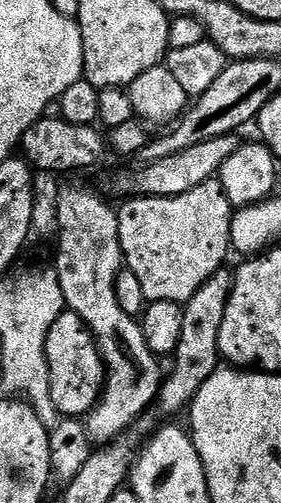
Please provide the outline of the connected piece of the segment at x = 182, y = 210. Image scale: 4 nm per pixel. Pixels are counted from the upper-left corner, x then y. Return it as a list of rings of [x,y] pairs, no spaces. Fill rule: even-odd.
[[[216,178],[207,180],[203,185],[199,185],[195,189],[191,189],[191,193],[179,193],[179,197],[133,197],[119,207],[117,211],[117,220],[119,221],[119,241],[121,242],[121,257],[124,266],[131,273],[135,273],[135,277],[139,277],[139,286],[143,289],[143,297],[149,303],[155,301],[171,301],[172,303],[186,304],[191,297],[195,297],[195,293],[199,293],[201,286],[210,279],[214,273],[222,270],[226,266],[225,258],[231,255],[231,246],[229,242],[229,234],[231,233],[232,217],[235,209],[227,201],[227,197],[223,193],[220,182]]]

